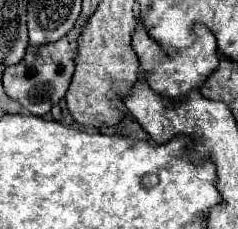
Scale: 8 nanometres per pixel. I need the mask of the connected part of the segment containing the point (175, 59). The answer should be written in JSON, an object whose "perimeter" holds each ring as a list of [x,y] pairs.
{"perimeter":[[[138,19],[136,31],[132,35],[132,47],[140,59],[142,69],[148,75],[148,83],[154,91],[162,93],[164,97],[172,97],[172,99],[180,99],[184,97],[192,87],[200,87],[204,83],[204,79],[216,69],[218,65],[218,45],[216,45],[216,37],[212,37],[210,29],[206,29],[202,23],[196,23],[192,27],[192,33],[196,35],[196,41],[186,47],[186,49],[178,49],[174,53],[166,53],[162,45],[156,45],[156,39],[150,37],[144,19]]]}

